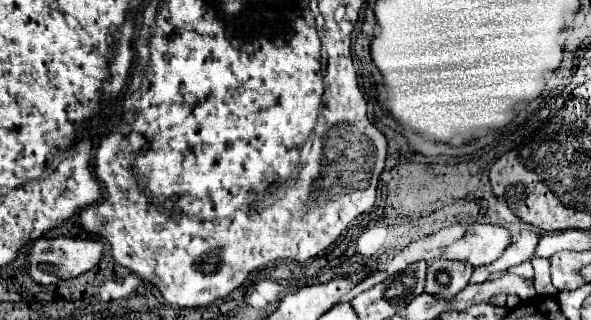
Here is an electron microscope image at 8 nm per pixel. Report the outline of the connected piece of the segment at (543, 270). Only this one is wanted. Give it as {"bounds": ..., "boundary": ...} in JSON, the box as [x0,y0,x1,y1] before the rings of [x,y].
{"bounds":[531,256,557,295],"boundary":[[[533,256],[531,258],[533,271],[535,271],[535,291],[537,295],[555,295],[557,289],[551,283],[550,262],[546,258]]]}

